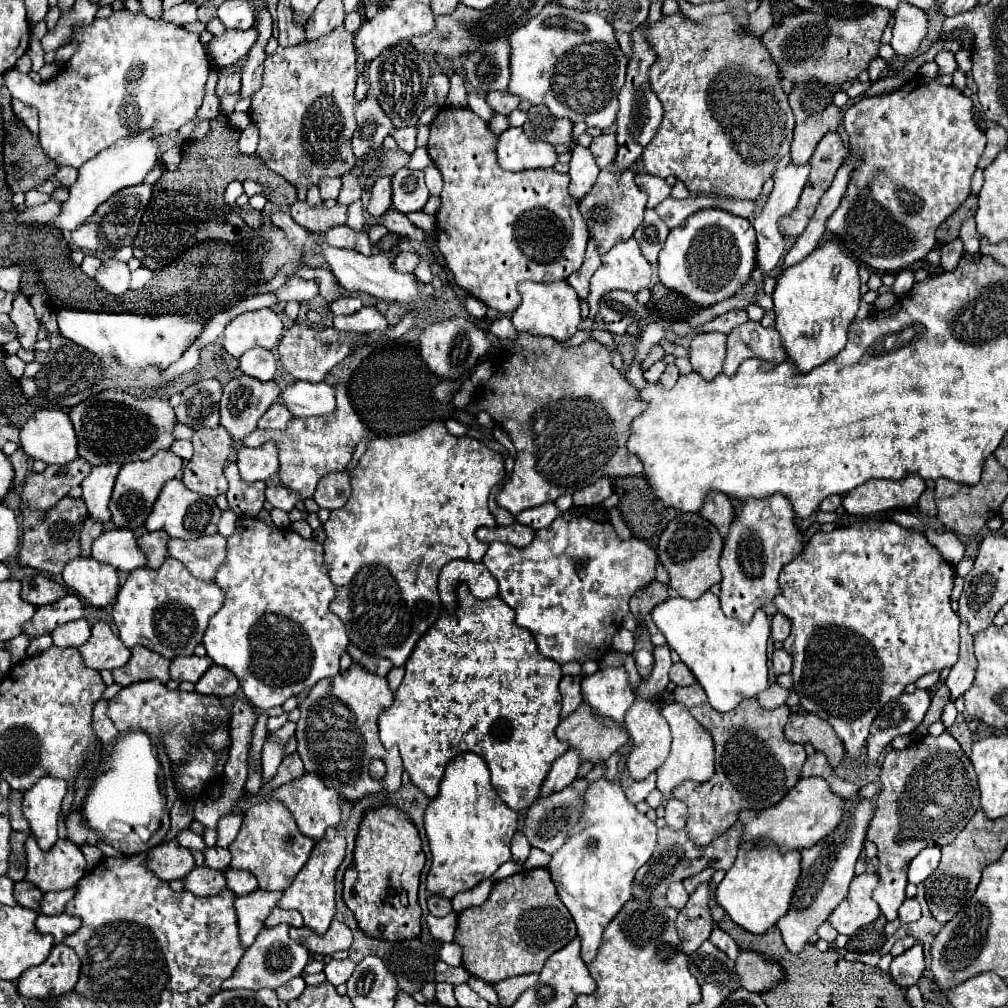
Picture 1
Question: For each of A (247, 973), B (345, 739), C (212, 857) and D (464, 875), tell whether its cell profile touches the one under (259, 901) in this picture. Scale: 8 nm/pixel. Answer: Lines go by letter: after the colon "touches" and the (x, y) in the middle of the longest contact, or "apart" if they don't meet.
A: touches (255, 938)
B: apart
C: apart
D: apart

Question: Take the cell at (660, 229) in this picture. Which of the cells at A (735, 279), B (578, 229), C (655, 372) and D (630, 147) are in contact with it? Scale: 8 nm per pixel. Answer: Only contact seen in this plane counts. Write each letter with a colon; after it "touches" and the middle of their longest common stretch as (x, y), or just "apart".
A: touches (663, 246)
B: apart
C: apart
D: apart

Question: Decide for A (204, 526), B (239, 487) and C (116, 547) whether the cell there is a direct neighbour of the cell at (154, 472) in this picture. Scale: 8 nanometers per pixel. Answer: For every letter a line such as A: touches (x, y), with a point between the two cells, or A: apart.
A: touches (156, 500)
B: apart
C: touches (129, 529)

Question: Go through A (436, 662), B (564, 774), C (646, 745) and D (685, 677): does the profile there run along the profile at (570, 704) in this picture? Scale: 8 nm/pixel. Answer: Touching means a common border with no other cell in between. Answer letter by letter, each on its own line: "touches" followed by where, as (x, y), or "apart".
A: touches (560, 696)
B: apart
C: apart
D: apart

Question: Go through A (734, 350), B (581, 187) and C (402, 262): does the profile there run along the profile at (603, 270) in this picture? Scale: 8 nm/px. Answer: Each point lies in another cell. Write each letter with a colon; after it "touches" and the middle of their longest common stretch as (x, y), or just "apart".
A: apart
B: apart
C: apart

